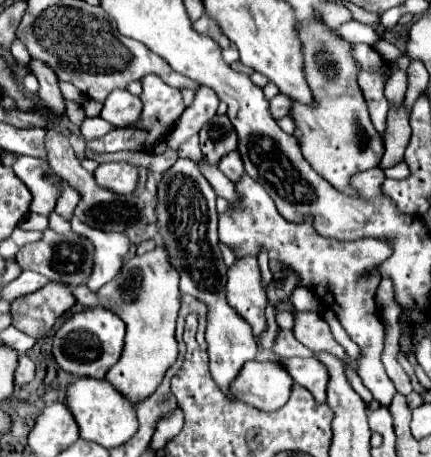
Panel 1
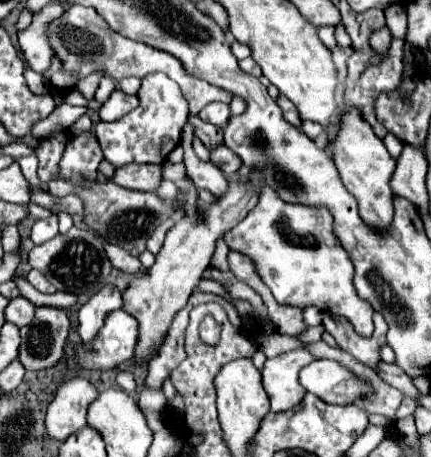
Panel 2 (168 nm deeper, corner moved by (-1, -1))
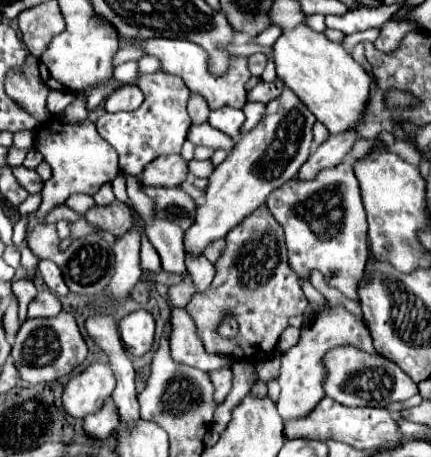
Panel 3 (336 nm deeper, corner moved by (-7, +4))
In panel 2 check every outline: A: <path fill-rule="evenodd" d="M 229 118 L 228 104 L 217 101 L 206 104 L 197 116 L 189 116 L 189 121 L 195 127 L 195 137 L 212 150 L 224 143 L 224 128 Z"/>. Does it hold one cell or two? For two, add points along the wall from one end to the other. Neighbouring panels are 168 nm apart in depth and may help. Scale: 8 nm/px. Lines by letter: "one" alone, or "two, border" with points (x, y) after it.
A: two, border (197, 117), (210, 122), (223, 128)

